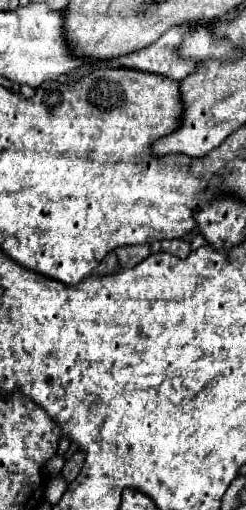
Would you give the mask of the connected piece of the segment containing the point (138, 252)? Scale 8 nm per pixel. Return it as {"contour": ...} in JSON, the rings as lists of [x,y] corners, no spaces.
{"contour":[[[142,244],[142,246],[124,246],[116,250],[120,264],[128,264],[128,266],[136,266],[138,262],[142,262],[148,254],[150,254],[150,246]]]}

